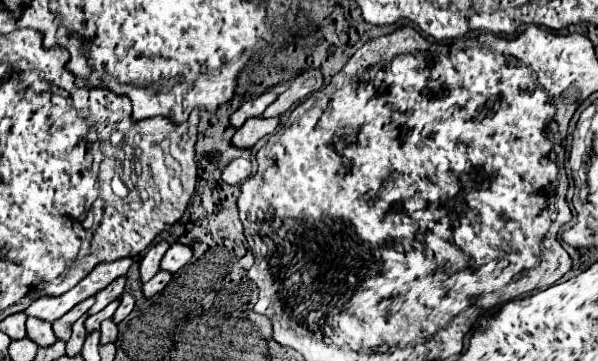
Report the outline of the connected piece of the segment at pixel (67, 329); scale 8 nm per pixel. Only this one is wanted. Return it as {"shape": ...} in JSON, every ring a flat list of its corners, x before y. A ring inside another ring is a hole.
{"shape":[[89,297,89,299,85,299,83,303,79,303,77,307,73,307,71,311,67,311,67,315,63,315,61,319,57,319,57,321,53,323,53,333,57,335,59,341,69,341,73,323,75,323,81,315,85,315,87,309,89,309,93,303,95,303,95,297]]}

